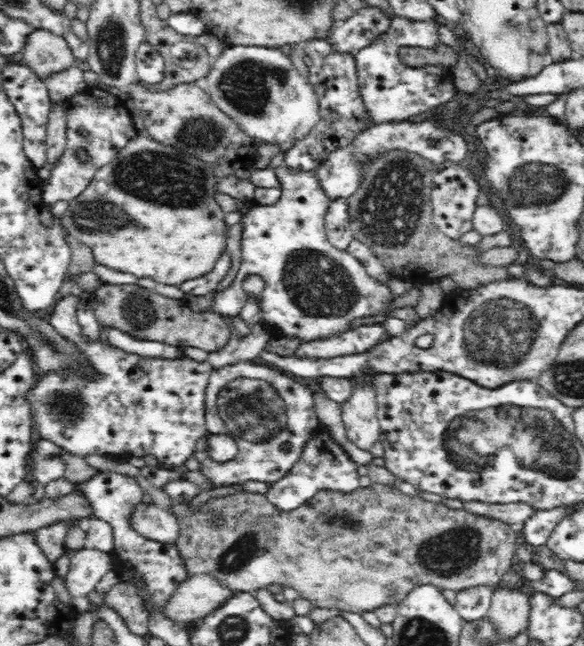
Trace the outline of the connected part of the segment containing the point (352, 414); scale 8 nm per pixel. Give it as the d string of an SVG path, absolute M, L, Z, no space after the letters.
M368 385L357 386L350 398L340 403L342 420L349 440L358 448L369 450L379 441L381 430L377 417L377 391Z

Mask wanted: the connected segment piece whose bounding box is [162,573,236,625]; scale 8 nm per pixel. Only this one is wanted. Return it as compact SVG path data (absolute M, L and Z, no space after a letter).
M194 574L181 582L162 613L174 623L187 625L212 614L235 594L212 574Z

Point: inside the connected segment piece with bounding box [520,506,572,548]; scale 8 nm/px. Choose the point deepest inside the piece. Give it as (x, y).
(536, 530)

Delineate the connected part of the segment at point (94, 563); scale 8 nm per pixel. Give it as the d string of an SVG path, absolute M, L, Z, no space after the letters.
M80 549L76 552L70 553L70 570L68 574L64 576L66 581L66 587L68 587L68 593L72 597L70 606L76 608L76 612L88 612L90 608L90 602L87 598L87 594L93 591L95 586L100 582L100 579L107 573L114 569L115 560L111 553L104 553L95 549Z

